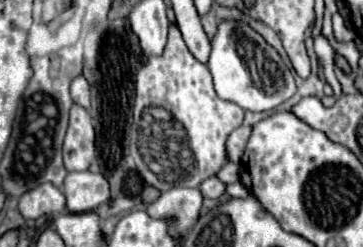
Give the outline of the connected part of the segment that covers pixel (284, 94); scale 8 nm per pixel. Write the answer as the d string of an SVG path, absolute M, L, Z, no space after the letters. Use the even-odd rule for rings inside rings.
M221 23L219 31L211 43L211 57L209 57L209 71L213 75L213 85L215 91L221 99L225 101L233 101L239 107L243 107L245 111L271 111L275 107L279 107L281 103L285 103L287 99L291 99L295 95L295 79L291 75L291 71L285 67L285 63L281 61L281 57L277 55L275 49L271 49L271 45L267 45L263 39L259 39L259 49L265 61L265 69L261 71L259 81L255 81L255 77L251 75L251 69L247 65L247 59L239 55L237 51L237 39L233 35L233 27L231 23Z

